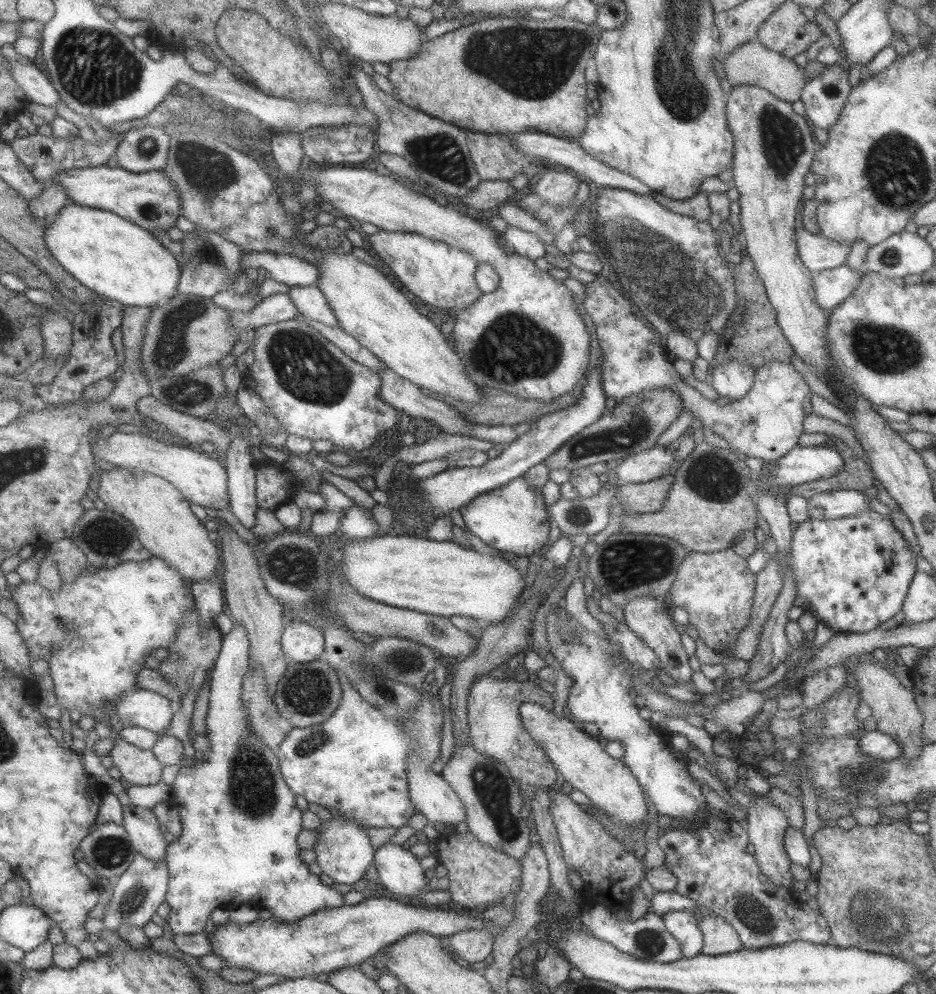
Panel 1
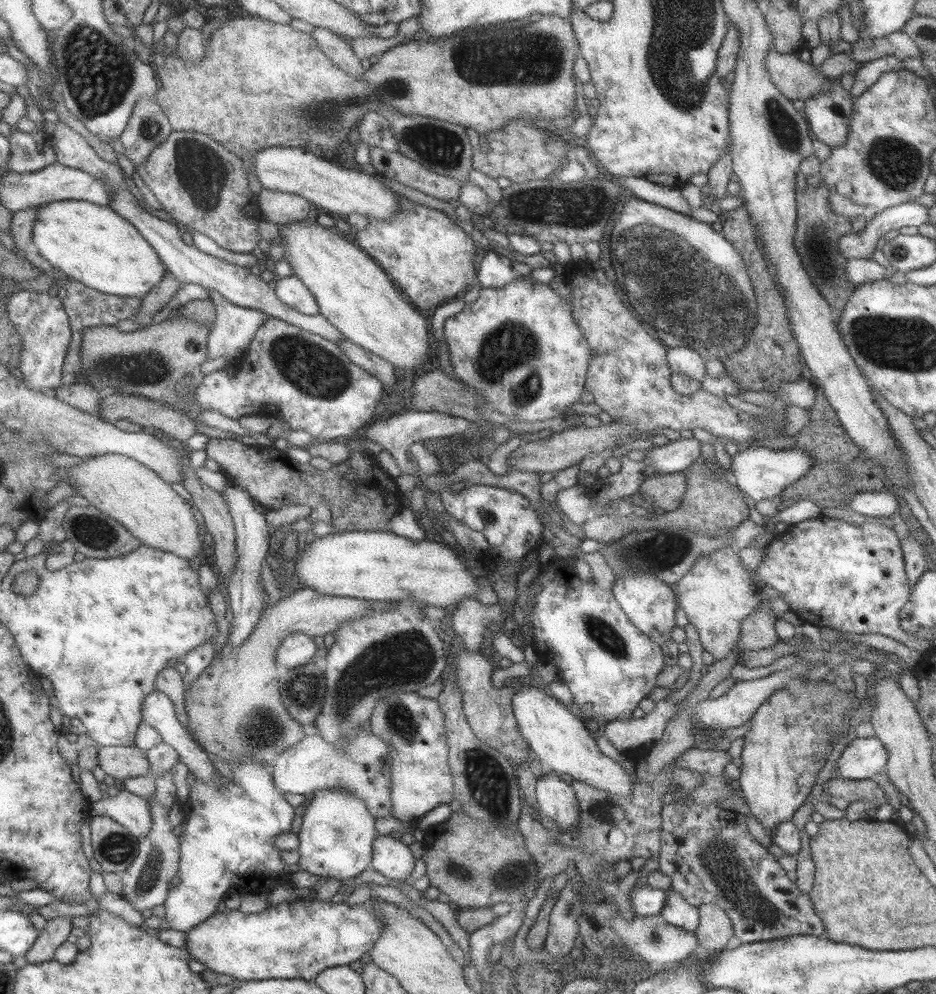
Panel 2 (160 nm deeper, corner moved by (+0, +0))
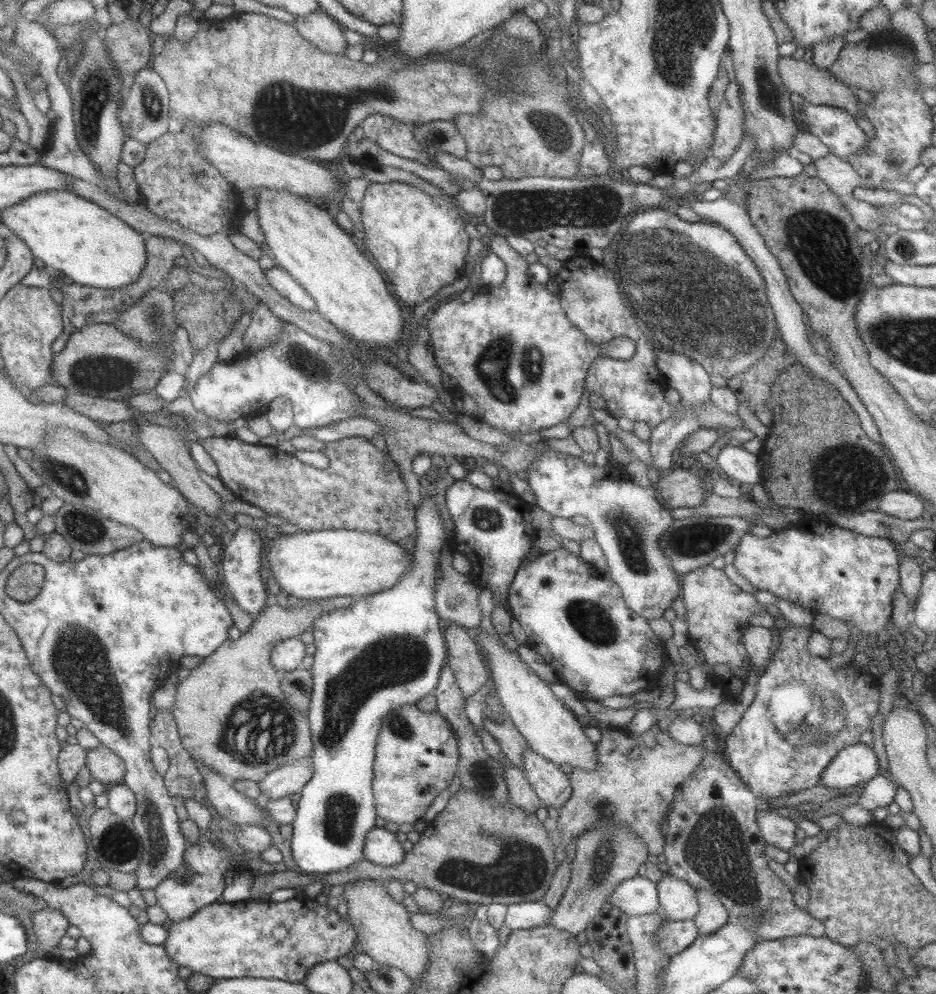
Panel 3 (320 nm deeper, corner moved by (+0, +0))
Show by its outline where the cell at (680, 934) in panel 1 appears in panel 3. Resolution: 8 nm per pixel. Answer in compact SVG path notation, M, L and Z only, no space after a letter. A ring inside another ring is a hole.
M665 873L656 883L659 914L667 916L668 920L692 919L699 908L696 900L696 889L690 884Z

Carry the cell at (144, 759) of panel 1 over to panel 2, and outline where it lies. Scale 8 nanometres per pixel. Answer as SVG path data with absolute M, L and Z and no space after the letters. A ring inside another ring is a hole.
M135 746L98 747L96 752L98 766L117 780L145 776L149 773L149 763L144 751Z

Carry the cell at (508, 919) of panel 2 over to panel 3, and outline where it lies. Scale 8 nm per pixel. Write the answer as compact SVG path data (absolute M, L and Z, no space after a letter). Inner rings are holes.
M543 900L507 905L504 925L512 930L525 930L549 924L552 914Z

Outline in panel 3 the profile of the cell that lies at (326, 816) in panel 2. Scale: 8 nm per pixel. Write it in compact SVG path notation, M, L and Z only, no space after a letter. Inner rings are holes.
M431 496L423 497L423 502L419 508L414 510L415 523L415 538L412 545L409 547L412 553L410 560L410 567L397 579L395 583L389 588L380 590L379 592L370 595L361 595L354 598L354 602L345 607L337 609L329 609L323 611L311 625L311 635L313 635L313 646L315 646L313 655L312 667L309 668L311 675L311 692L307 707L308 727L310 728L310 737L312 740L312 750L309 756L310 765L312 765L312 773L309 780L302 786L299 794L299 801L297 803L296 815L292 822L293 836L289 840L291 843L291 857L297 868L307 874L327 874L327 872L335 872L335 870L343 870L355 862L363 860L363 840L365 840L365 833L369 832L375 824L376 812L374 809L374 796L372 793L372 778L374 772L372 771L376 738L380 733L380 726L382 716L393 710L399 708L404 704L415 704L417 700L421 700L423 696L427 696L433 692L437 686L439 673L441 667L446 660L446 644L443 641L443 636L439 632L439 617L434 609L434 583L437 579L437 558L439 558L439 550L443 548L443 541L447 538L441 518L439 517L439 510L433 502Z

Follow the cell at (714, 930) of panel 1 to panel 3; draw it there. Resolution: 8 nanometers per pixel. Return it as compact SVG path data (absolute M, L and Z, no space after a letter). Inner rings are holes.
M696 890L695 896L699 910L692 919L699 935L711 934L722 924L729 922L727 910L711 892Z

